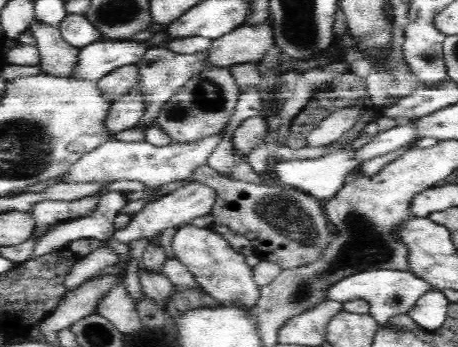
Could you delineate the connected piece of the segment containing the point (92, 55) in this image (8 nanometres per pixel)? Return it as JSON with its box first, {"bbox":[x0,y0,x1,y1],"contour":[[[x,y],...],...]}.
{"bbox":[75,39,153,81],"contour":[[[99,39],[99,41],[81,48],[79,69],[75,73],[75,78],[98,81],[103,75],[107,75],[109,71],[117,67],[122,67],[129,63],[138,64],[151,47],[153,45],[148,40]]]}

